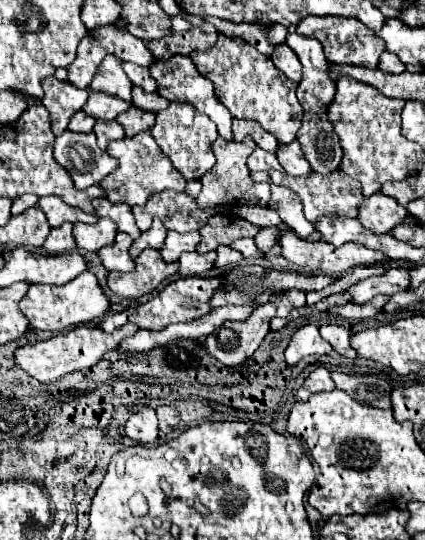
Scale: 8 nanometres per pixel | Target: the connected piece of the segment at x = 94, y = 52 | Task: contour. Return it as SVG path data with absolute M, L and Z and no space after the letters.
M115 24L99 26L95 30L87 30L83 42L79 42L75 58L77 88L89 88L87 84L91 82L97 66L107 54L113 54L123 62L133 62L139 66L151 66L155 62L143 40L131 36L125 30L119 30Z

